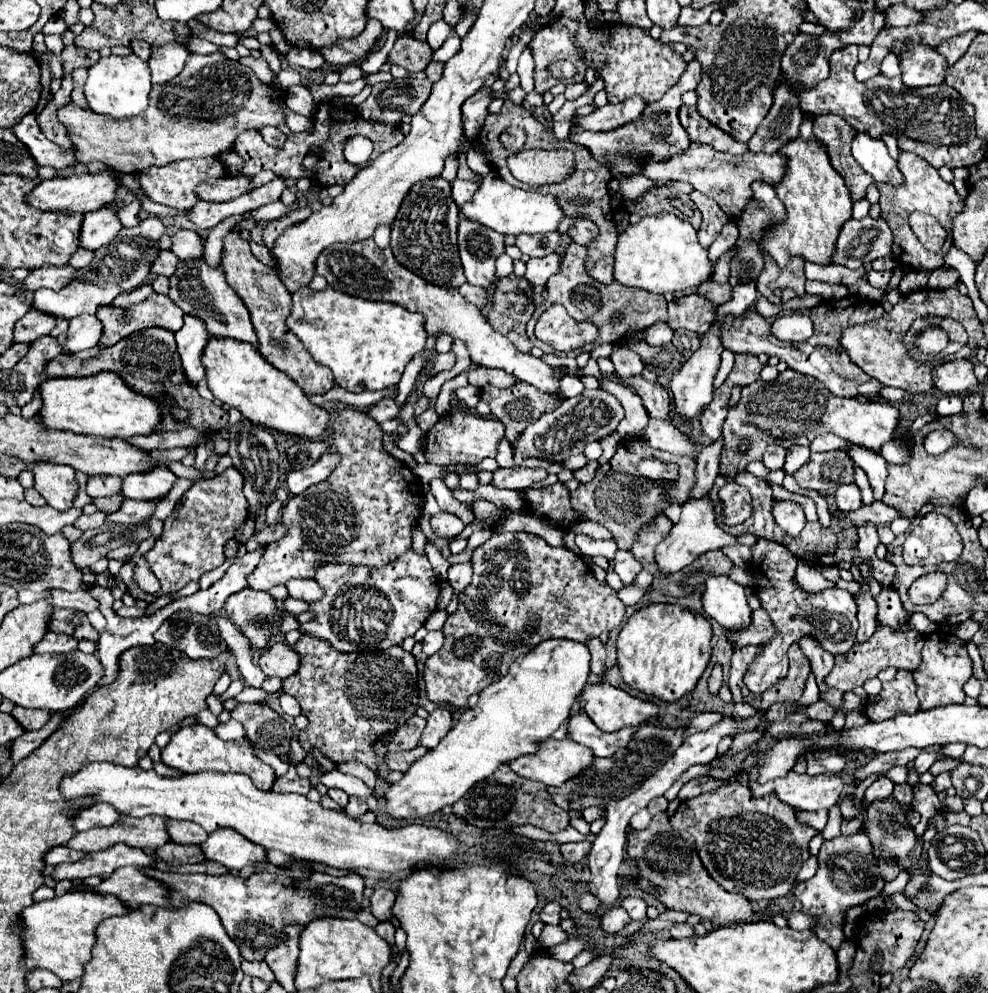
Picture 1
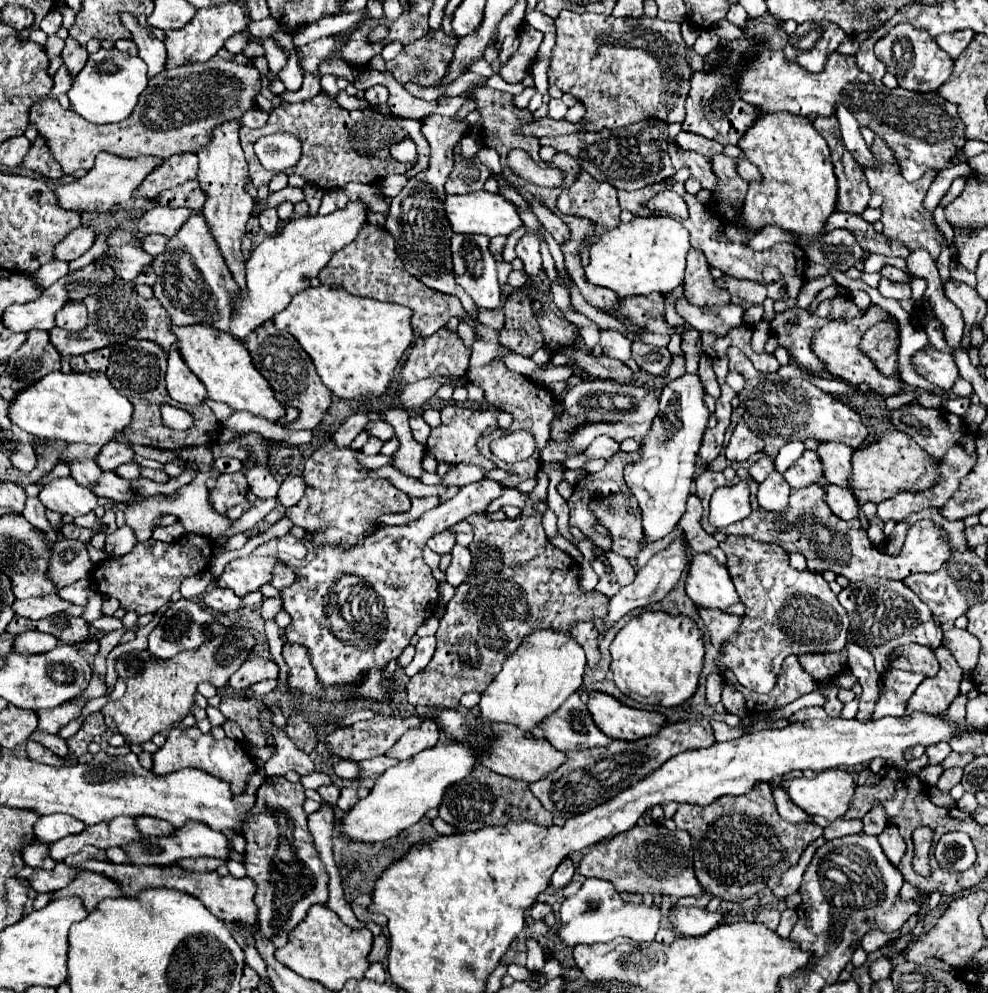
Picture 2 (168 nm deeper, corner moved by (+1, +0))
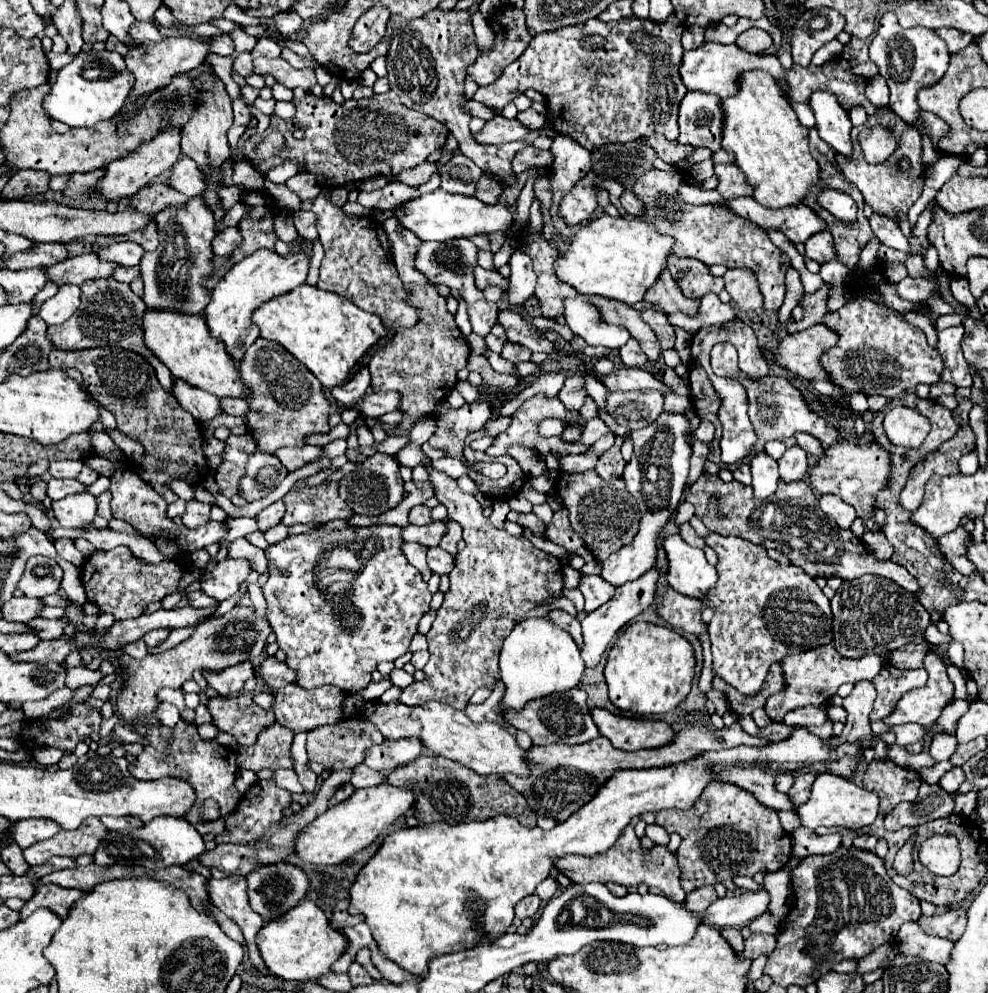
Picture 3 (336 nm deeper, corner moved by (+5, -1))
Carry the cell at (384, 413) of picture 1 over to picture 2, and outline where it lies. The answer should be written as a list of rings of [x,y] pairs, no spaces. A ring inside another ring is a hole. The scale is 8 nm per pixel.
[[[358,412],[358,414],[352,414],[332,436],[334,444],[338,446],[350,446],[350,442],[364,430],[364,426],[368,424],[368,418],[364,412]]]

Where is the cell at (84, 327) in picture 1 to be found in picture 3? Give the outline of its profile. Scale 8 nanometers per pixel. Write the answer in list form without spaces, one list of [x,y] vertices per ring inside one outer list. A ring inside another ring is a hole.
[[[66,283],[58,289],[54,297],[42,303],[38,315],[46,321],[46,325],[62,325],[76,313],[78,305],[80,305],[80,287]]]

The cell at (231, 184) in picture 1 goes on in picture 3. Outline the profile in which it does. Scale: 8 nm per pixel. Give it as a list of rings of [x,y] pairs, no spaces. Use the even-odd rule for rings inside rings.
[[[154,183],[154,185],[146,185],[146,189],[140,189],[134,197],[132,197],[132,207],[140,213],[146,213],[150,217],[154,217],[156,213],[160,213],[166,207],[182,207],[188,203],[188,197],[184,193],[178,193],[174,189],[170,189],[164,183]]]

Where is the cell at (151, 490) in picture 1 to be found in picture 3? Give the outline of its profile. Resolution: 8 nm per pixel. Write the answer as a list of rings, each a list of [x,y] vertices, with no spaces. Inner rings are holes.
[[[50,479],[48,481],[48,497],[52,501],[62,499],[66,495],[74,495],[74,493],[86,493],[88,485],[76,481],[76,479]]]

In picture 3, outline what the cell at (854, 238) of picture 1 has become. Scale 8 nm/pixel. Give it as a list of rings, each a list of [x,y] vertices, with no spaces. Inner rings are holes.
[[[822,231],[822,233],[816,233],[814,237],[810,237],[810,241],[806,241],[804,247],[806,247],[806,257],[818,261],[820,265],[838,259],[836,249],[834,249],[834,239],[828,231]]]

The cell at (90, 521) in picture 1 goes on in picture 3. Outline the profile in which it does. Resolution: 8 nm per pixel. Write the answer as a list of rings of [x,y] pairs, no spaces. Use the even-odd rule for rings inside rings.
[[[56,539],[54,545],[56,545],[56,551],[58,551],[58,555],[60,555],[62,559],[66,559],[66,561],[78,565],[78,567],[84,565],[86,559],[84,559],[84,555],[74,547],[74,541],[72,541],[72,539]]]

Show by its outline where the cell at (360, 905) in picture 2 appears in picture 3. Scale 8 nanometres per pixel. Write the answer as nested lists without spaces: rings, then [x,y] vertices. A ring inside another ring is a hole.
[[[344,899],[344,901],[340,901],[340,903],[336,905],[336,909],[334,909],[332,927],[344,929],[344,927],[348,927],[348,925],[358,925],[358,923],[362,923],[362,921],[364,921],[362,915],[350,915],[350,913],[348,913],[348,899]]]

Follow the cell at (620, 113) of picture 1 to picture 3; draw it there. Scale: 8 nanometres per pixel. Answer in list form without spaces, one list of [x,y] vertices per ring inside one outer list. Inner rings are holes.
[[[498,115],[492,121],[488,121],[484,125],[484,129],[480,133],[476,133],[476,137],[482,143],[498,145],[498,143],[510,143],[510,141],[522,141],[530,133],[534,133],[534,131],[530,127],[522,125],[518,119],[506,119],[502,115]]]

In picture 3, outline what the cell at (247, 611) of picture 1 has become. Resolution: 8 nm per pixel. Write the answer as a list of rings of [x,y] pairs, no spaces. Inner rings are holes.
[[[194,591],[194,593],[188,593],[188,603],[192,607],[216,607],[218,601],[208,597],[204,591]]]

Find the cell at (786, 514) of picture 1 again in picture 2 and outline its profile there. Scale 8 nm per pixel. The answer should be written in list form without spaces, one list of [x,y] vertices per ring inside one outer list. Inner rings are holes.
[[[772,472],[758,488],[758,504],[770,512],[782,512],[788,506],[790,486],[780,472]]]

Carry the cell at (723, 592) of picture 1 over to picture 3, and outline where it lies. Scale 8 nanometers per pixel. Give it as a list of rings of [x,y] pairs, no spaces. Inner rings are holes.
[[[680,535],[666,537],[664,549],[668,555],[670,587],[682,595],[706,599],[706,593],[718,581],[718,571],[706,561],[704,551],[688,545]]]

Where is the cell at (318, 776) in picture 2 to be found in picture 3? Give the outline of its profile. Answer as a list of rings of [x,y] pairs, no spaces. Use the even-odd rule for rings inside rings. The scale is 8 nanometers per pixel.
[[[278,769],[274,775],[274,781],[282,785],[282,789],[288,789],[290,793],[300,793],[300,781],[294,769]]]

